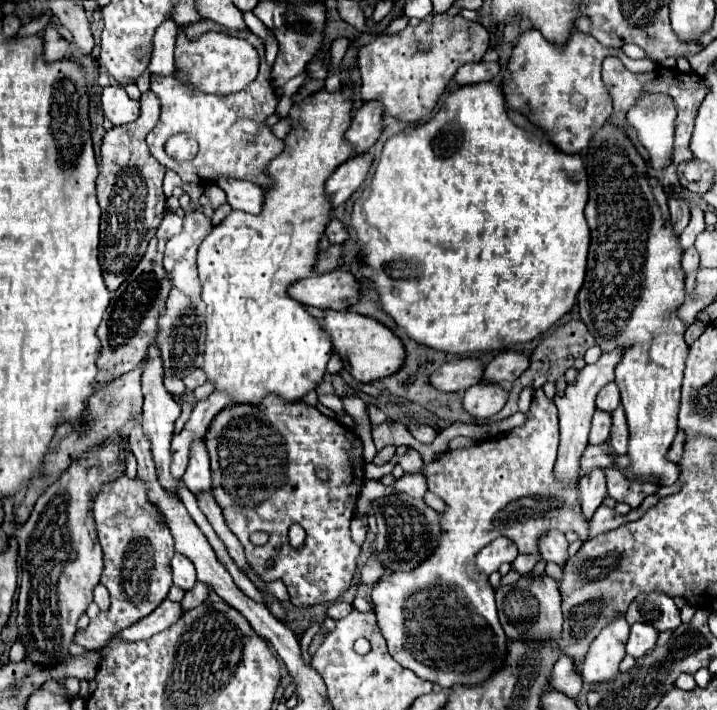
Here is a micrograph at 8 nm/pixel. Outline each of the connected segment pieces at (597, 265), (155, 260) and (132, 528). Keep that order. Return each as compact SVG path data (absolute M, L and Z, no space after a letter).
M606 122L590 140L590 148L588 154L584 156L586 162L586 170L588 170L588 182L590 182L590 200L586 206L586 220L592 232L592 242L590 242L590 254L588 254L588 268L586 268L586 280L578 292L578 306L580 306L580 316L582 322L586 324L586 328L590 330L590 334L596 338L596 344L601 348L602 352L611 351L612 348L620 346L622 348L622 360L616 366L616 384L620 388L622 394L622 406L628 418L628 428L630 428L630 442L628 442L628 458L630 462L630 472L632 474L640 474L640 476L652 476L656 480L660 480L662 484L674 484L678 480L680 470L677 464L672 464L666 460L666 452L670 450L670 444L678 432L676 426L676 416L678 416L678 408L680 408L680 386L684 377L684 366L686 366L686 358L688 358L689 346L684 340L684 333L687 329L677 317L677 310L684 302L685 298L685 275L680 264L682 258L682 248L678 242L678 236L674 234L672 228L672 220L670 220L670 210L668 210L668 196L662 188L662 184L646 174L646 160L640 156L640 152L636 150L636 146L632 144L632 140L628 138L628 134L624 132L624 128L614 126L610 122Z
M166 214L156 236L150 240L148 250L136 270L128 276L128 280L110 296L110 304L104 312L102 324L98 328L98 338L102 344L100 358L96 362L98 366L98 376L96 384L106 386L112 380L132 372L146 356L146 348L150 342L156 340L158 334L158 316L160 310L164 308L166 302L166 292L170 292L170 280L166 280L164 268L162 268L162 256L164 256L164 246L166 242L182 230L182 218L176 214Z
M122 476L116 482L104 486L104 490L94 500L92 514L104 552L104 572L100 584L104 584L110 592L110 608L90 620L86 630L76 632L74 642L86 650L98 650L106 646L120 630L142 620L154 612L162 600L166 600L172 586L170 560L174 556L174 538L170 528L166 528L158 516L158 510L150 506L146 498L146 484L142 484L138 478L130 480Z

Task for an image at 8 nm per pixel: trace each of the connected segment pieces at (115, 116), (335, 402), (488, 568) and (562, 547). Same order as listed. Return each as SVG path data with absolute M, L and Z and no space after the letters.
M108 86L102 92L104 116L114 124L122 126L134 122L140 116L140 102L132 100L122 86Z
M327 394L327 395L322 395L319 396L319 402L330 408L331 410L333 410L336 413L345 413L344 407L343 407L343 402L342 400L340 400L340 398L335 395L335 394Z
M498 536L498 540L490 542L488 546L484 546L478 556L476 556L476 568L484 574L492 574L500 568L500 564L508 562L512 564L518 556L518 548L512 540L506 540L504 536Z
M550 530L544 536L540 536L538 548L540 548L540 554L546 562L552 560L552 562L564 566L564 562L568 558L568 540L564 538L562 532Z

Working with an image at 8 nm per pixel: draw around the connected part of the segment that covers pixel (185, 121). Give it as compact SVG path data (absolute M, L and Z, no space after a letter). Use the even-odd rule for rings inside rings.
M232 30L234 36L248 40L260 54L260 72L256 76L256 80L244 88L240 92L234 94L204 94L200 90L192 90L184 80L178 80L176 74L170 76L160 76L160 74L152 74L152 84L150 90L158 94L160 102L162 102L162 114L160 120L156 124L156 128L148 134L146 142L148 148L152 152L152 156L166 168L174 170L184 182L206 182L206 180L216 180L218 176L230 176L230 178L240 178L240 180L250 180L262 188L266 188L270 184L270 178L266 176L266 164L278 156L284 148L284 142L278 140L276 136L272 136L272 130L264 124L264 120L274 114L278 98L274 96L272 84L270 84L270 66L266 64L264 58L264 42L254 36L250 30ZM180 132L188 132L192 134L198 144L200 150L196 154L196 158L188 160L188 162L176 162L174 158L170 158L164 152L164 144L170 136L180 134Z

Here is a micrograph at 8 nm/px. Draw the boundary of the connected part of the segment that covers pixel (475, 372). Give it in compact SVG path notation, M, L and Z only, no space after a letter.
M460 358L458 362L442 364L430 382L442 392L458 392L478 384L482 380L482 372L484 364L480 358Z

